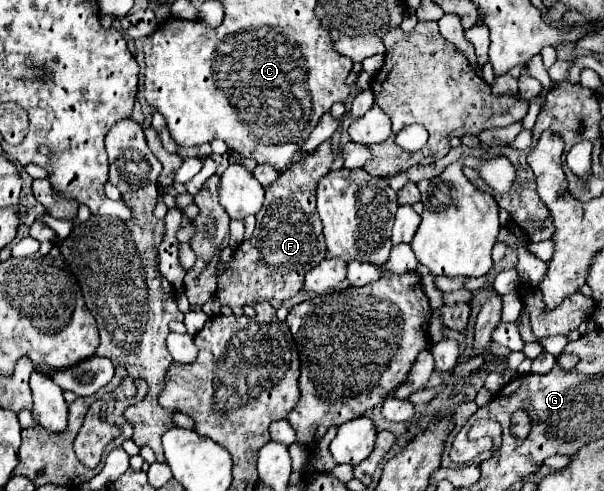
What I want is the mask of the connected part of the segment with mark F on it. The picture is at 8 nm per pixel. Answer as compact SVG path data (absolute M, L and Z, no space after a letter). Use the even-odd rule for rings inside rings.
M324 141L320 143L312 153L308 153L306 157L294 161L288 169L284 169L280 173L280 177L272 183L266 185L266 197L264 197L264 205L262 209L256 213L256 229L254 235L240 243L240 247L234 251L228 269L218 262L216 273L216 297L220 301L220 305L228 305L236 315L242 315L242 307L244 303L254 303L254 301L266 301L266 299L276 299L276 301L284 301L294 297L296 293L300 293L302 285L304 285L304 277L306 273L316 267L324 255L326 255L326 243L324 243L324 235L322 235L322 223L316 211L316 181L322 179L328 171L330 165L334 161L334 153L332 153L332 141Z

